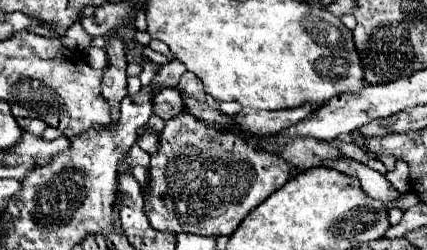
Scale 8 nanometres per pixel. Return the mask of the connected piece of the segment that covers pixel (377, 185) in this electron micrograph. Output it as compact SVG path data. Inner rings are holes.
M338 158L338 160L326 160L324 166L328 168L334 168L342 174L348 174L348 176L354 176L360 180L364 192L376 200L382 200L384 204L388 204L390 200L398 198L400 194L396 192L396 188L386 180L384 174L372 170L370 166L358 162L358 160L352 160L352 158Z

